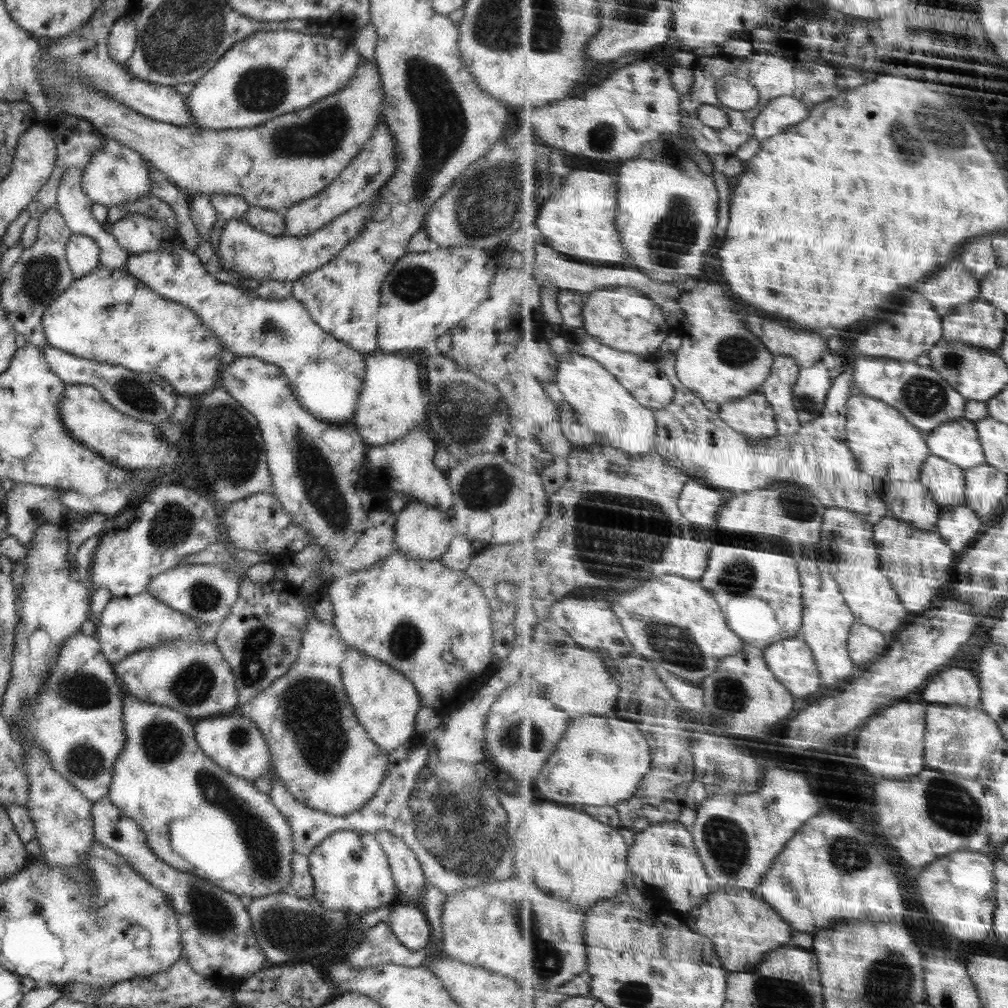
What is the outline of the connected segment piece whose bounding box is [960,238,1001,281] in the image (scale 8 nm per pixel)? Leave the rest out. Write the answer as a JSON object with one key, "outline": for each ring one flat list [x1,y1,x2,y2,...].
{"outline":[[992,238,977,240,965,250,966,252,960,255,960,260,964,261,973,270,975,277,981,281,1001,264,995,246,992,244]]}

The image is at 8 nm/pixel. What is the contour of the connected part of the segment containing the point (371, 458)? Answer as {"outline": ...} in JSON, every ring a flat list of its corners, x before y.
{"outline":[[420,427,407,432,401,439,383,445,371,445,366,456,372,470,378,470,380,476,388,476,386,482,390,488,402,492,407,499,428,504,434,510,444,512,452,520,453,493,446,471,435,467,433,460,438,444,429,435,429,430]]}

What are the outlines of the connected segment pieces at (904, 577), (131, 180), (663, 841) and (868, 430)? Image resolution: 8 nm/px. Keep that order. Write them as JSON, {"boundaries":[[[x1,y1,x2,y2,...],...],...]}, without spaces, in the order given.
{"boundaries":[[[891,516,875,526,875,541,879,546,883,571,892,578,892,584,899,591,902,602,914,612,930,610,932,600,936,600,940,594,940,588,952,580,952,568,958,563,957,551,939,530,918,529]],[[105,137,104,146,94,152,91,162,81,172,81,187,93,204,102,204,108,208,123,205,128,201,139,201,140,197,149,197,153,187,153,176,149,173,152,168,148,160,134,150]],[[680,821,652,825,637,833,631,847,629,863,632,874,639,878,637,882,648,882,651,889,664,897,669,907,676,908,678,912,692,912,697,909,717,888,701,859,695,834]],[[864,392,853,396,848,405,848,442,859,459,860,466,869,477,878,479,881,485,893,482,917,482,924,465,933,455,927,432,923,431,889,402,874,398]]]}

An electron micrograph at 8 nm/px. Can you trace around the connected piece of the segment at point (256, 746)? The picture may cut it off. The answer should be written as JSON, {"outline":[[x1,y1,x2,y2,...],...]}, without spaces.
{"outline":[[235,711,220,717,202,719,194,725,195,739,198,746,215,761,216,765,236,776,252,780,261,776,272,776,274,767,267,740,251,718]]}

